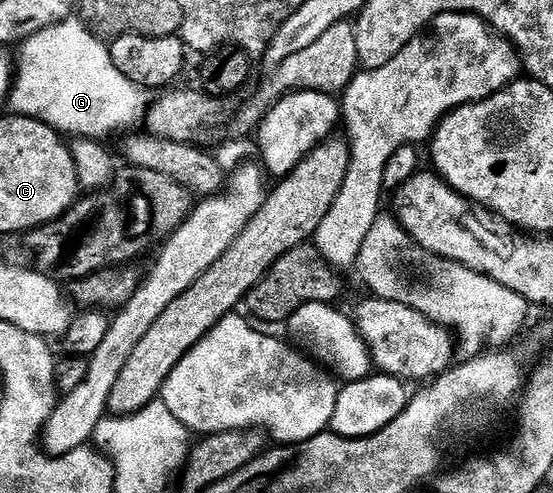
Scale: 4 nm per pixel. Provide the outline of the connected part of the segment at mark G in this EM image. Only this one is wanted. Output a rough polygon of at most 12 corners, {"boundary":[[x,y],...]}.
{"boundary":[[77,16],[19,62],[25,96],[61,96],[62,131],[101,140],[152,93]]}

